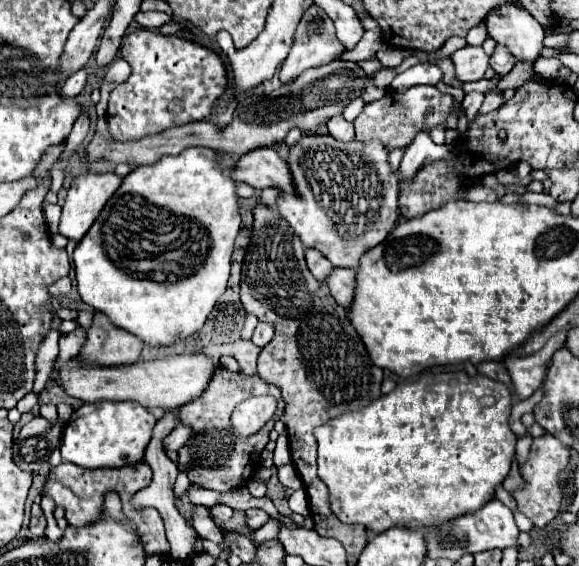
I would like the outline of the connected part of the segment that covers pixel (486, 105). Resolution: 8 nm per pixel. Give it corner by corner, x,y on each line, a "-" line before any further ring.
491,87
487,93
485,93
485,101
479,109
479,113
489,113
489,111
495,111
497,107
501,107
505,103
503,99
503,93
497,89
497,87

